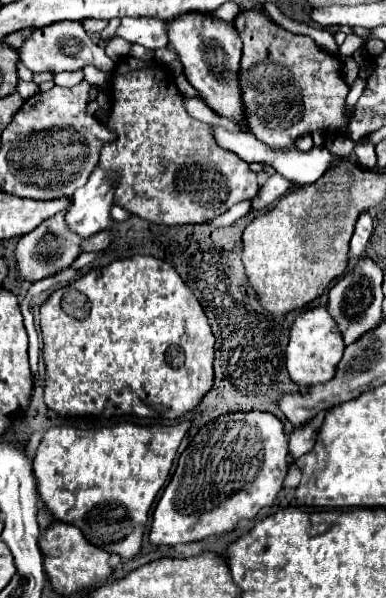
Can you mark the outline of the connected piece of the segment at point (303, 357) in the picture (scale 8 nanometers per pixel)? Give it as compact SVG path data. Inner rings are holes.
M315 307L297 315L291 327L289 345L285 351L285 365L293 383L297 383L303 391L307 391L313 385L327 383L329 379L333 379L337 363L343 357L343 349L345 349L345 343L341 339L337 323L333 321L333 317L327 313L325 307Z

